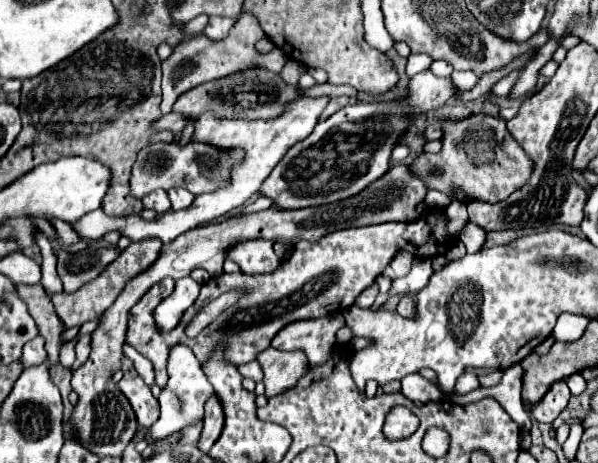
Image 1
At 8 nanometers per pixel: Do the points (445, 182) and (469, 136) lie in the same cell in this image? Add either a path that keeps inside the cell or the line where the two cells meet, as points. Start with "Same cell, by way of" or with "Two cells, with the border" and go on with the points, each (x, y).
Same cell, by way of (460, 153)

